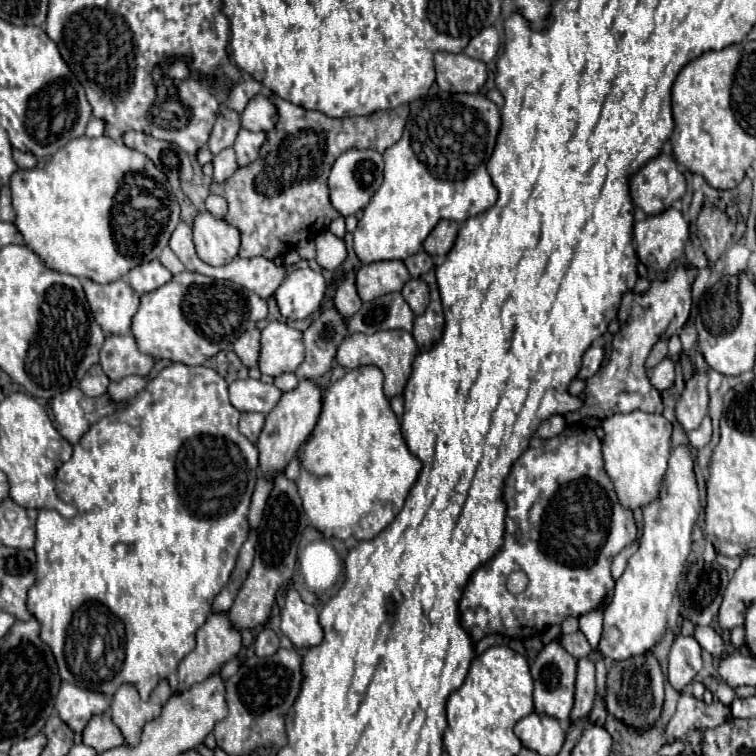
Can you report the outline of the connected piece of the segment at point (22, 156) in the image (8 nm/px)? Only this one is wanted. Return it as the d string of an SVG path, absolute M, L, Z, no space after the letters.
M14 151L14 161L20 169L34 169L36 167L36 157L30 153L22 153L22 151Z

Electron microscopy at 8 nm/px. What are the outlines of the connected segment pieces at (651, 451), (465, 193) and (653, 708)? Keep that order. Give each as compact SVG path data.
M644 411L632 413L614 413L612 417L602 421L604 439L602 453L606 463L606 473L614 483L616 497L624 509L644 507L660 497L660 485L664 481L668 469L668 457L672 451L670 435L672 423L664 415L652 415Z
M434 93L410 103L410 117L398 143L384 151L384 181L364 209L354 231L354 251L360 263L406 259L420 251L428 233L440 219L464 223L496 203L498 191L488 175L488 161L494 153L502 127L498 107L484 93Z
M652 651L628 657L624 661L610 661L604 695L604 707L608 715L624 723L626 727L646 733L658 721L662 701L664 701L664 673Z

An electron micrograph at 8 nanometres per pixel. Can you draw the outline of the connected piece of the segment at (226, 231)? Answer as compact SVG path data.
M204 211L194 219L192 229L196 253L204 263L222 267L238 255L240 235L226 221L218 221L208 211Z

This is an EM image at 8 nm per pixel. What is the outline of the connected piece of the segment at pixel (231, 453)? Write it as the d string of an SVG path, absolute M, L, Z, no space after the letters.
M172 363L168 367L164 367L158 377L154 381L150 381L134 399L128 401L128 407L124 411L116 411L108 417L102 417L98 423L94 423L94 427L90 427L90 431L74 445L74 455L70 461L66 461L58 471L56 471L56 493L58 497L64 501L64 503L72 503L76 505L78 513L74 519L64 519L58 511L48 511L48 509L40 509L38 511L38 519L36 519L36 545L34 545L34 551L36 551L36 559L38 559L38 581L36 585L28 591L28 611L40 621L42 625L42 633L40 633L40 639L52 649L54 657L56 657L56 665L58 665L58 671L60 671L60 677L72 685L78 685L82 689L88 689L88 691L96 691L96 693L102 693L106 695L108 699L118 691L120 685L128 683L128 685L134 685L140 693L140 697L146 701L152 693L152 689L162 681L166 679L170 673L174 673L178 669L178 663L196 647L196 631L198 627L202 625L202 621L206 619L206 615L210 613L212 609L212 601L214 597L218 595L218 591L226 585L232 569L234 569L234 563L236 563L236 557L238 557L238 551L242 547L242 543L246 541L246 535L248 535L248 519L246 519L246 511L250 507L250 495L254 491L254 479L258 477L258 449L256 445L252 445L240 431L238 431L238 419L240 419L240 411L232 407L232 403L228 401L228 383L210 367L204 367L204 365L198 365L198 367L190 367L190 365L184 365L184 363Z

